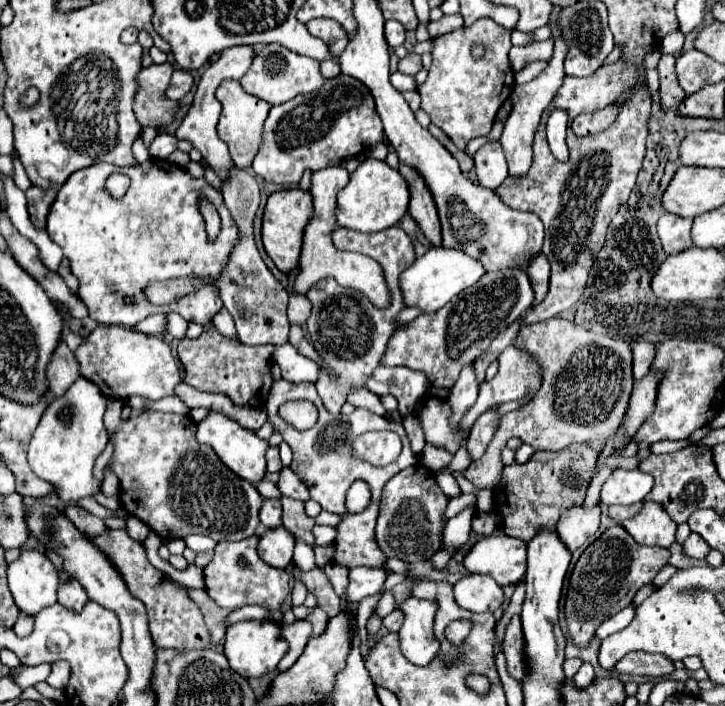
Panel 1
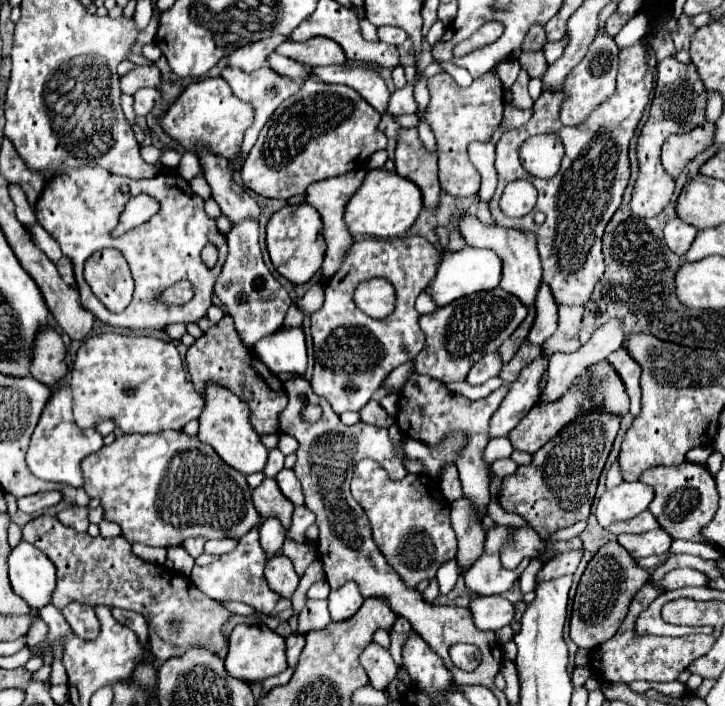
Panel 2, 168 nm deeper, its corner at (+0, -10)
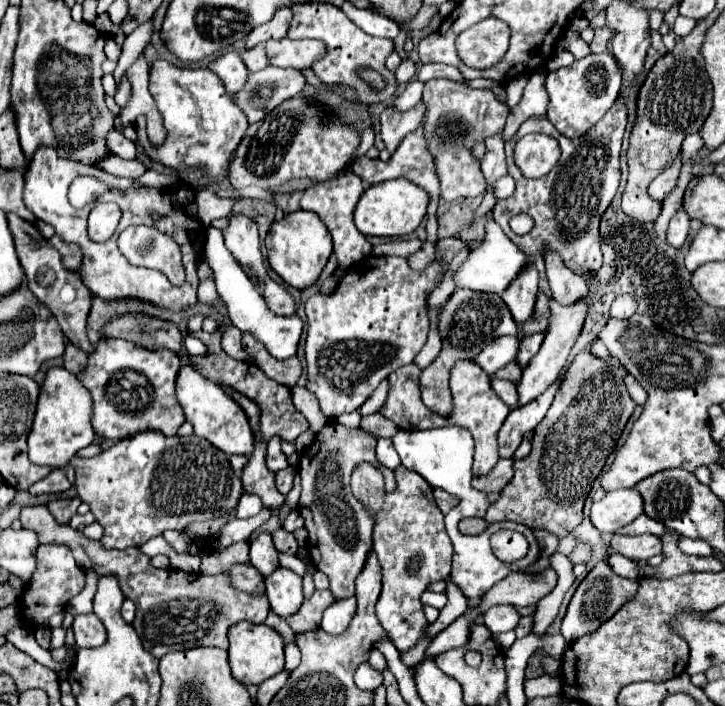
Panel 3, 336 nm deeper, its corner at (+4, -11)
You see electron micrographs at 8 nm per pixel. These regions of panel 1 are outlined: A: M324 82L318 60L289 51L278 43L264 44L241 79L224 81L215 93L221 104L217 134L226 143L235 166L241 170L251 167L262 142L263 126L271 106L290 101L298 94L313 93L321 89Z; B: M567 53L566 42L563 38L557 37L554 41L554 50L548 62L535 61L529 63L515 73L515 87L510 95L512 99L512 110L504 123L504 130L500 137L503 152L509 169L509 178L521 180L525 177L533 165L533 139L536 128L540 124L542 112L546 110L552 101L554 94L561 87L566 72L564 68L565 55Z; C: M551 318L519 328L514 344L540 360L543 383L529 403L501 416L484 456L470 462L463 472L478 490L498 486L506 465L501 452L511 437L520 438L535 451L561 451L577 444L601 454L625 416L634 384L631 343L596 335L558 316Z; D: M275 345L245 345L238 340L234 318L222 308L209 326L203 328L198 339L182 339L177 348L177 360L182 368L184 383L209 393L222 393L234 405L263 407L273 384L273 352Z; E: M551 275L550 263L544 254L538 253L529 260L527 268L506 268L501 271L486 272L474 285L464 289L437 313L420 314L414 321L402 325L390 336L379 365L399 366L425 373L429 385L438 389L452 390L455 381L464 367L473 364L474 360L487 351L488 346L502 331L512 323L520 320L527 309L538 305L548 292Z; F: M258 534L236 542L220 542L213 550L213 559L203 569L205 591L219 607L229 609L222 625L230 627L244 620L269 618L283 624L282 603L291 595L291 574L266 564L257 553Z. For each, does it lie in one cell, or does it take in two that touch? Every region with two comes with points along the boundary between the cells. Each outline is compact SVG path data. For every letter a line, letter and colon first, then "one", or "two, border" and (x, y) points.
A: two, border (239, 80), (239, 84), (247, 92), (258, 96), (271, 105)
B: two, border (547, 62), (545, 67), (533, 79), (528, 82), (515, 84)
C: one
D: two, border (210, 325), (224, 336), (233, 337), (237, 340)
E: two, border (525, 268), (525, 273), (534, 294), (533, 305)
F: two, border (230, 611), (241, 606), (257, 604), (268, 612), (269, 617)

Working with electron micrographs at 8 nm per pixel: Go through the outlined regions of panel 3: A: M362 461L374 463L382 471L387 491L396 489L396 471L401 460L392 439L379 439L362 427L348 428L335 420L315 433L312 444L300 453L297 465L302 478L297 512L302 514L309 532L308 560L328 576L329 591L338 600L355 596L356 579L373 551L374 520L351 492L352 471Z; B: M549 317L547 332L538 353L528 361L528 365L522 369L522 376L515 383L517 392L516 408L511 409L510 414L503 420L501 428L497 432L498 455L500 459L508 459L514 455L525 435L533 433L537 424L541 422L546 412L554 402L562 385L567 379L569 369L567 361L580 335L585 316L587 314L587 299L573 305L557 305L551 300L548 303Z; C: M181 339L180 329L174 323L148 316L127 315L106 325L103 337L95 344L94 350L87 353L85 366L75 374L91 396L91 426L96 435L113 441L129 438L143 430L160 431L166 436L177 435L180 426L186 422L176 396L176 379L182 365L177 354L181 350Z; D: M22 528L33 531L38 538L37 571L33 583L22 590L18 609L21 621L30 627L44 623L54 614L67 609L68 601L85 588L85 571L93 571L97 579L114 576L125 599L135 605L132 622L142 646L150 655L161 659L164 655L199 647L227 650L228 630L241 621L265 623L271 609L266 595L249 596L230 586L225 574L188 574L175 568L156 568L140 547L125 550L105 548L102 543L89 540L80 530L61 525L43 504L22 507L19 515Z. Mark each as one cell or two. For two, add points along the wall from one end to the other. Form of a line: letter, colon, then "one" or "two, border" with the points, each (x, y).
A: two, border (379, 439), (375, 445), (375, 456), (380, 464), (395, 472)
B: two, border (565, 365), (543, 391), (525, 404), (516, 407)
C: two, border (103, 337), (125, 339), (138, 343), (143, 347), (166, 347), (177, 352)
D: two, border (39, 545), (42, 543), (65, 545), (71, 552), (73, 560), (85, 570)

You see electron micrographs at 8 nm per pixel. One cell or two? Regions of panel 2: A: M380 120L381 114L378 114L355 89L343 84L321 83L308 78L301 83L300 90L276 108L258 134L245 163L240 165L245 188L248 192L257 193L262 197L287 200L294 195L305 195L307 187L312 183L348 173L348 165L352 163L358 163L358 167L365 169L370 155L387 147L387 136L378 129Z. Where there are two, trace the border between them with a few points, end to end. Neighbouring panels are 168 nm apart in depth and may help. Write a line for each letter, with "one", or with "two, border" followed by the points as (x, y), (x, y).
A: one

